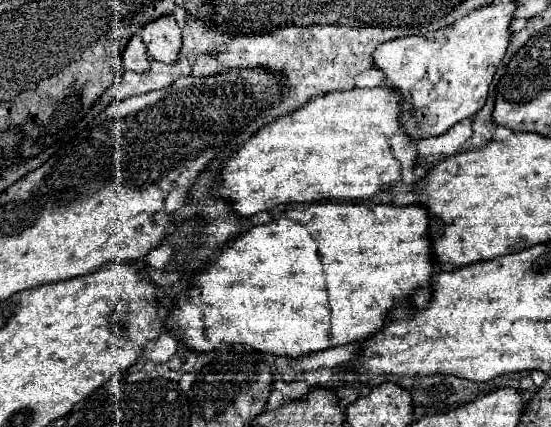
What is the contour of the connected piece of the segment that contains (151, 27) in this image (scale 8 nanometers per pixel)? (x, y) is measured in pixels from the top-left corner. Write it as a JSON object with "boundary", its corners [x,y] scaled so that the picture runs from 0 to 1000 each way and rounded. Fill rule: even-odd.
{"boundary":[[[289,37],[252,66],[270,131],[292,145],[314,145],[328,112],[328,66],[314,37]]]}

